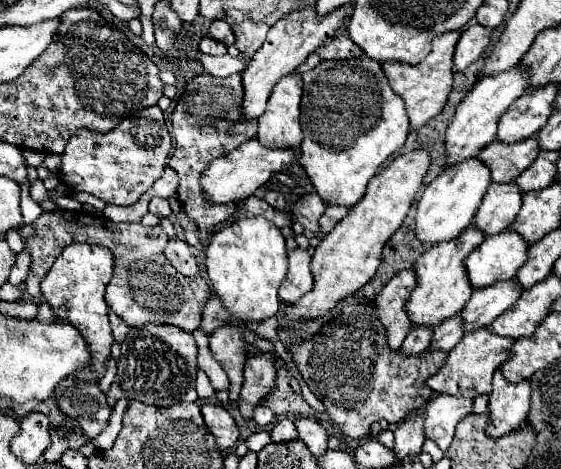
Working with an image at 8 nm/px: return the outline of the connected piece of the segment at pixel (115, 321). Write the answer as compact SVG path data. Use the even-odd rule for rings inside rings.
M110 312L110 324L112 324L114 340L116 340L118 344L122 344L122 340L124 340L126 334L128 334L128 326L124 326L124 322L122 322L114 312Z

